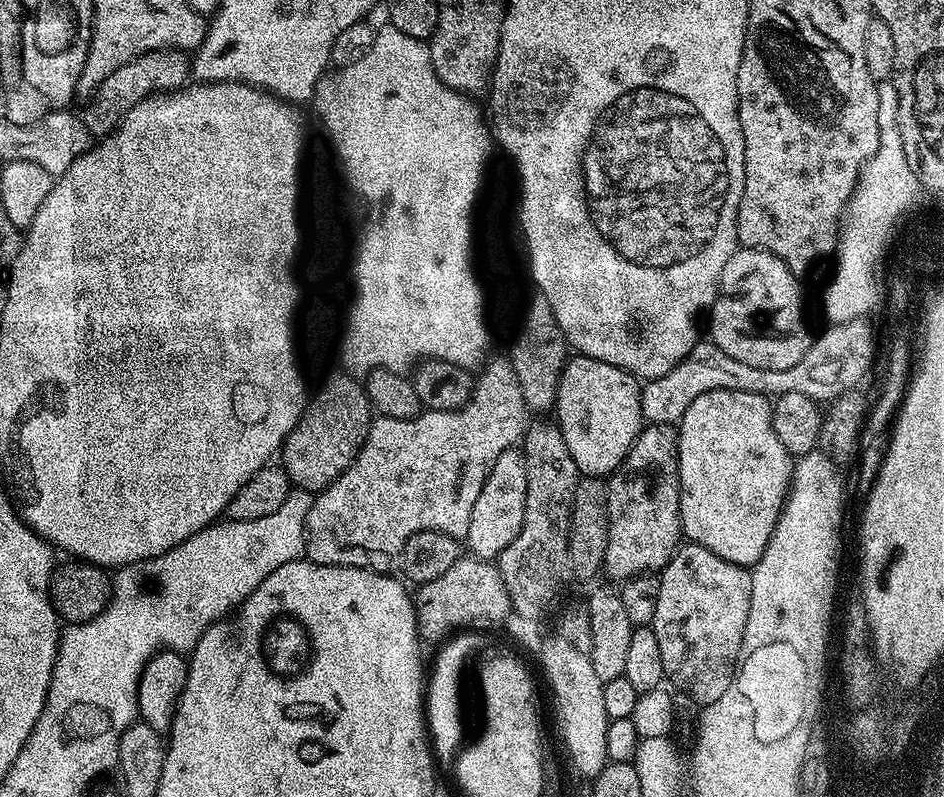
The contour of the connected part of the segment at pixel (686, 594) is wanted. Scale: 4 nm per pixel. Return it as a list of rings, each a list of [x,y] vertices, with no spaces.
[[[688,542],[676,549],[659,577],[658,606],[650,627],[654,630],[654,638],[658,638],[667,683],[677,693],[685,692],[697,706],[718,702],[718,698],[726,694],[726,686],[730,686],[740,660],[746,618],[750,614],[751,571],[718,558],[718,554],[706,550],[706,546]]]

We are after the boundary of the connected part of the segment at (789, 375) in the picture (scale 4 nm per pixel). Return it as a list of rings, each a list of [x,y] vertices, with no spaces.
[[[854,318],[850,322],[835,322],[808,345],[806,354],[790,366],[790,370],[762,370],[758,366],[749,366],[730,358],[711,339],[697,339],[696,344],[666,374],[657,380],[649,380],[640,389],[642,414],[648,424],[675,425],[686,414],[690,402],[710,390],[742,390],[746,394],[758,394],[775,398],[786,394],[806,394],[806,398],[817,402],[831,402],[836,397],[855,389],[855,384],[872,368],[872,359],[876,356],[876,340],[872,337],[872,328],[867,319]]]

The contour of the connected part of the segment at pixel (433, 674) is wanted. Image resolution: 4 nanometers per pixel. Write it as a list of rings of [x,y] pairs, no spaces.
[[[464,630],[453,635],[437,651],[439,652],[434,666],[430,668],[430,675],[426,684],[426,726],[435,757],[451,765],[455,761],[456,753],[461,749],[462,743],[462,718],[460,716],[460,694],[462,692],[462,680],[466,668],[466,660],[470,659],[486,642],[487,636],[478,630]]]

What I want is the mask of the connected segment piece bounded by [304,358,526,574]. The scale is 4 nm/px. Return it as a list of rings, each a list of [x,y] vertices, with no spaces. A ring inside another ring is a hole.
[[[511,359],[490,360],[483,365],[483,368],[485,367],[484,373],[475,377],[472,386],[472,397],[458,410],[450,410],[449,412],[424,410],[421,411],[420,415],[409,420],[386,418],[381,415],[377,415],[373,419],[371,426],[368,427],[368,436],[365,438],[364,444],[360,448],[360,453],[356,455],[352,465],[331,486],[324,489],[323,492],[315,493],[310,506],[310,514],[304,523],[304,542],[307,559],[311,560],[313,564],[329,564],[339,568],[371,568],[373,572],[388,574],[397,567],[406,542],[414,534],[419,532],[441,532],[447,536],[457,538],[467,537],[470,530],[470,510],[474,510],[474,502],[478,502],[478,494],[482,494],[482,486],[490,474],[490,469],[494,467],[494,462],[498,462],[498,454],[502,454],[502,450],[507,448],[517,447],[521,443],[526,427],[524,399],[522,398],[522,390],[518,386],[518,378],[512,369]]]

